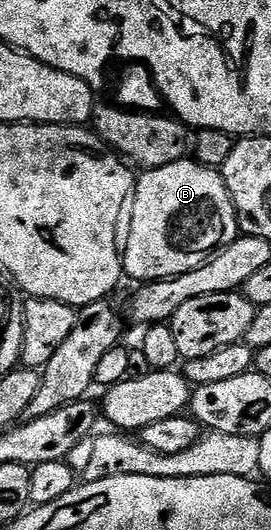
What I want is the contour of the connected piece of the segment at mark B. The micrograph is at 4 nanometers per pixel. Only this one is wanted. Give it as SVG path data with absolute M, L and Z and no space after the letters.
M193 158L177 160L168 166L147 168L137 177L128 204L130 225L124 228L124 243L121 245L122 270L127 277L137 282L167 280L188 270L196 270L206 263L220 248L227 248L238 239L240 229L234 213L234 203L226 189L221 171L198 163Z

